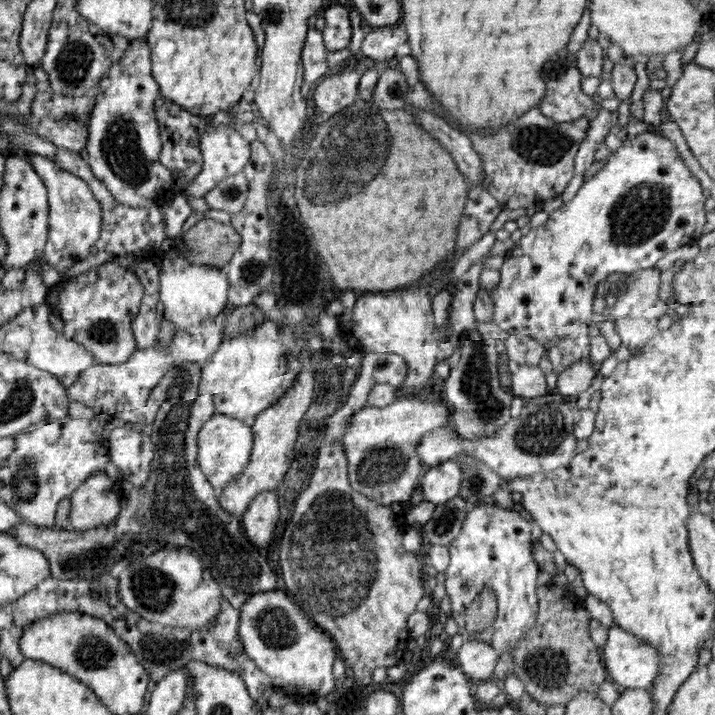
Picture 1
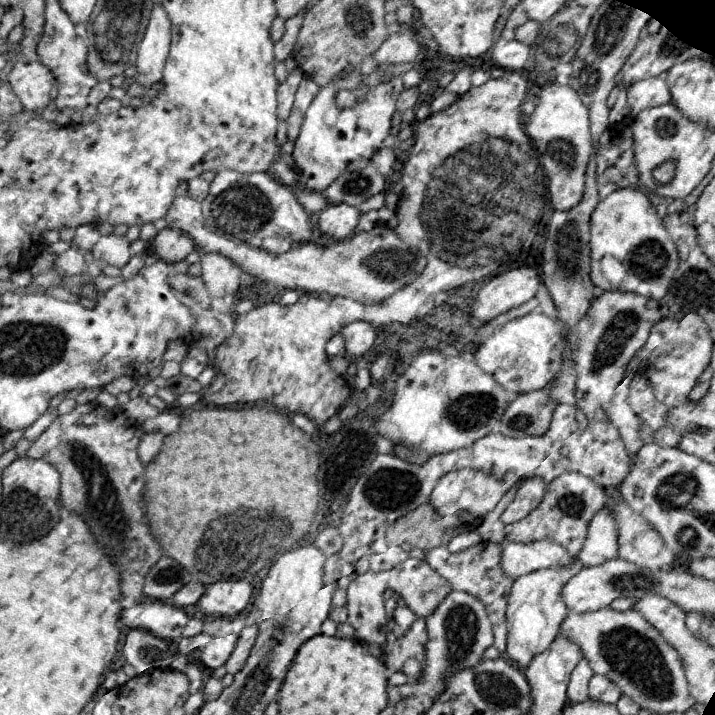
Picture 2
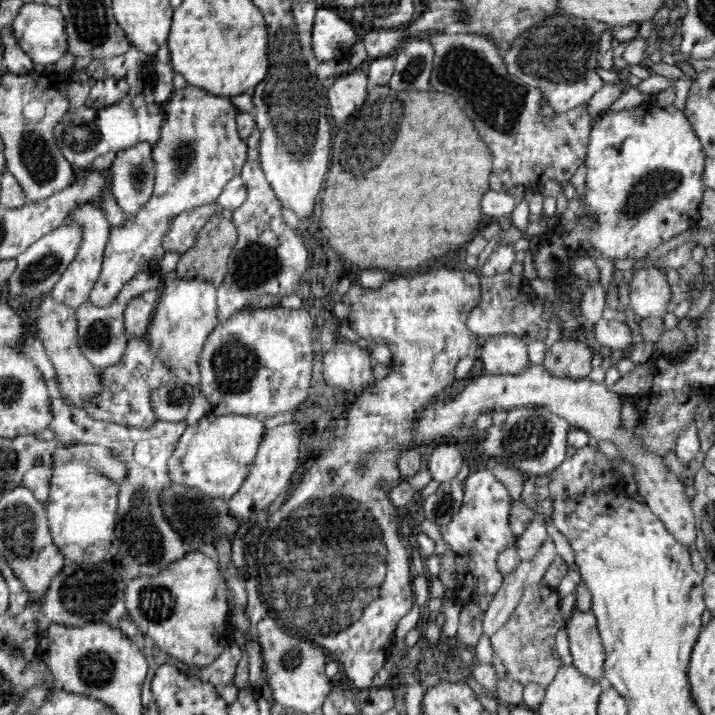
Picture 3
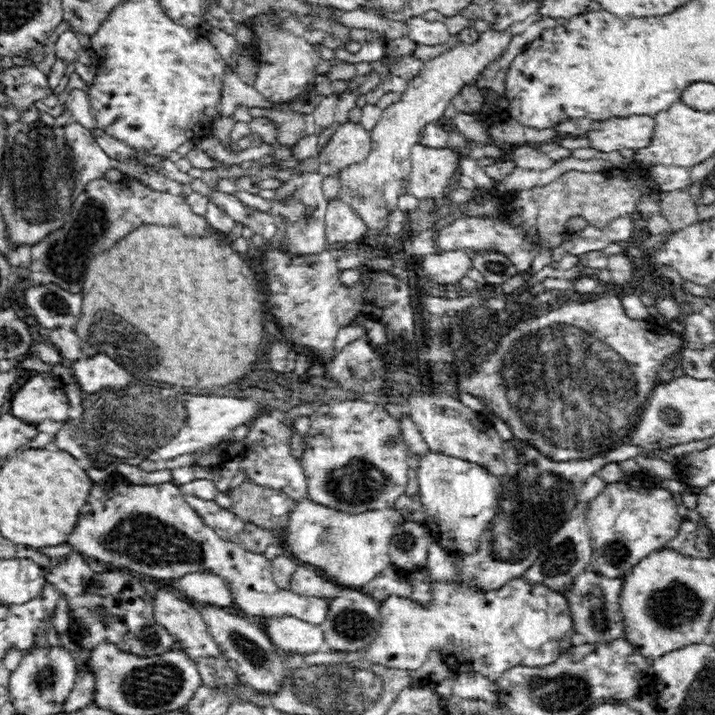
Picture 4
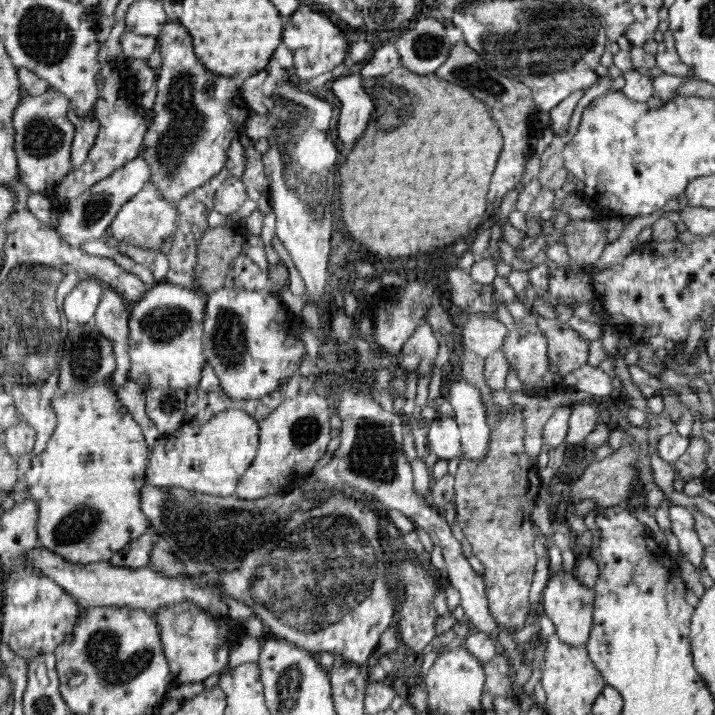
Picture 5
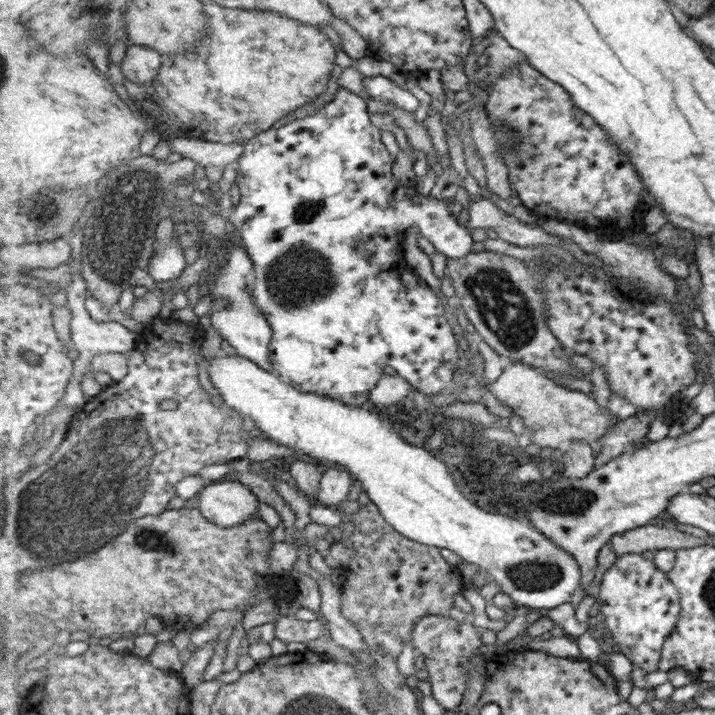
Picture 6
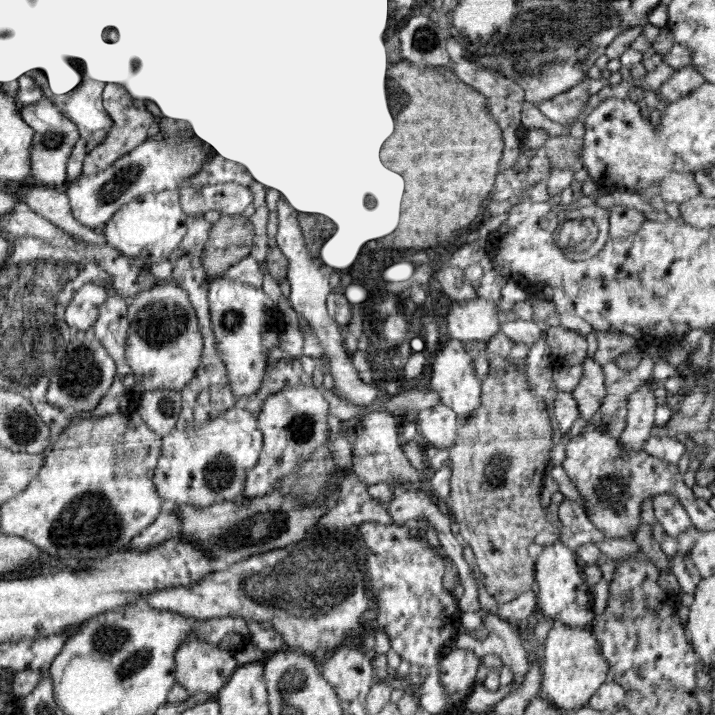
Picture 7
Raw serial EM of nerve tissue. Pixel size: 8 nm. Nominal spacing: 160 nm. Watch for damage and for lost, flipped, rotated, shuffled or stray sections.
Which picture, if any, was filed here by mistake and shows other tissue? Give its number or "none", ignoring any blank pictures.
6

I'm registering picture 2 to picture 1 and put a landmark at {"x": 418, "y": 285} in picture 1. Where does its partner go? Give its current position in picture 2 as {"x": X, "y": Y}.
{"x": 255, "y": 392}

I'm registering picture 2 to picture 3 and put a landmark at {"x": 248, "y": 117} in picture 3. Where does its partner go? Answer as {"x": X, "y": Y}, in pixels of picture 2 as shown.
{"x": 337, "y": 615}

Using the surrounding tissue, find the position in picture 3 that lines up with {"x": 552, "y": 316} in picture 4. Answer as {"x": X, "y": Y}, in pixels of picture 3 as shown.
{"x": 394, "y": 553}

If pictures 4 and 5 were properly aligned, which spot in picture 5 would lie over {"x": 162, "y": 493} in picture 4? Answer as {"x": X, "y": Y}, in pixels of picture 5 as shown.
{"x": 227, "y": 158}

